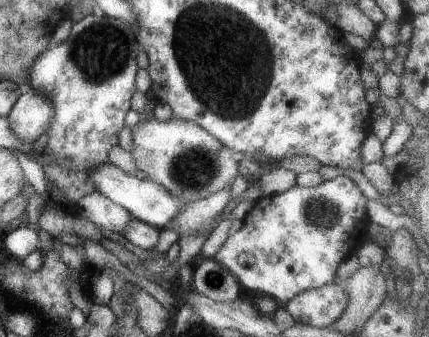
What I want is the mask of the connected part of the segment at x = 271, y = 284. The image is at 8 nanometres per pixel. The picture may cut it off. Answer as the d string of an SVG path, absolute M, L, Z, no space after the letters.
M343 175L323 180L313 187L296 184L283 193L260 197L242 220L242 227L229 235L213 258L230 271L246 290L256 290L282 304L287 303L297 294L334 282L338 264L355 254L363 241L369 239L370 219L366 200L356 183Z

